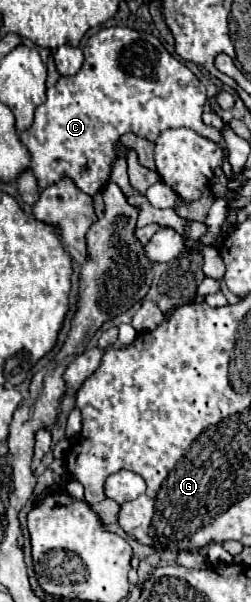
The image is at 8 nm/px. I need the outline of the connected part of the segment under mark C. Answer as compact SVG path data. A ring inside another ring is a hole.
M105 27L87 39L85 45L85 63L83 69L73 77L61 77L55 87L47 89L47 101L35 109L35 121L31 129L23 131L21 143L31 151L31 171L39 181L41 189L47 189L61 179L69 177L83 193L95 195L105 189L111 177L113 163L117 159L115 145L125 133L135 133L139 137L155 141L161 131L171 127L187 127L199 133L205 139L217 143L223 153L223 173L227 179L233 177L233 167L229 163L229 151L221 131L211 125L205 125L201 115L207 101L205 85L171 53L163 47L163 43L151 33L139 33L127 27Z

